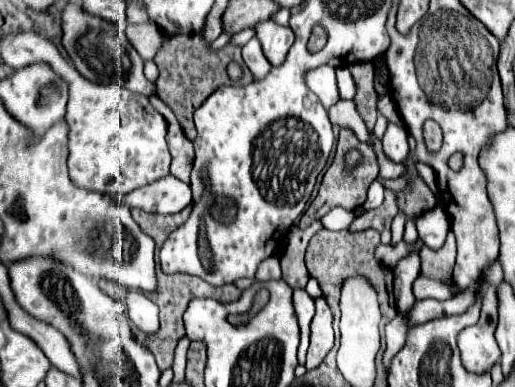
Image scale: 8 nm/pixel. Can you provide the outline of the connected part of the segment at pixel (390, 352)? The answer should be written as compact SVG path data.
M395 317L391 323L385 325L385 353L383 353L383 367L389 369L391 359L403 347L403 339L407 335L407 317Z

